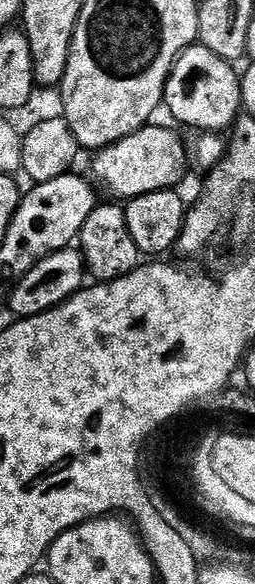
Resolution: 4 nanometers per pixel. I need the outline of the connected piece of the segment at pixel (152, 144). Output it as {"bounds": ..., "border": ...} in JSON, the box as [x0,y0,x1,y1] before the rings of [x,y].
{"bounds":[93,124,188,200],"border":[[[147,124],[132,136],[120,140],[115,146],[105,146],[103,150],[97,151],[94,158],[93,177],[103,182],[118,200],[129,200],[139,198],[145,194],[151,194],[157,190],[173,190],[181,187],[182,177],[186,174],[186,152],[188,156],[188,146],[182,143],[182,138],[174,130],[169,130],[166,126],[154,126]]]}

